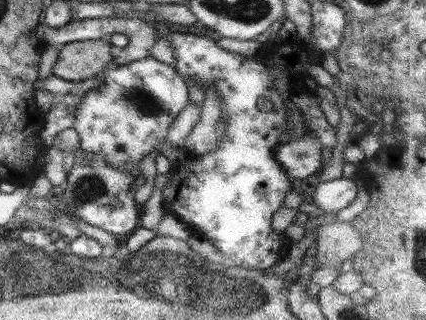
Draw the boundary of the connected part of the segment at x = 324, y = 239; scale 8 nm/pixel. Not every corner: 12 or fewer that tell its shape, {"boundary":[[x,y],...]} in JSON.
{"boundary":[[320,221],[314,261],[338,268],[361,248],[348,222]]}

